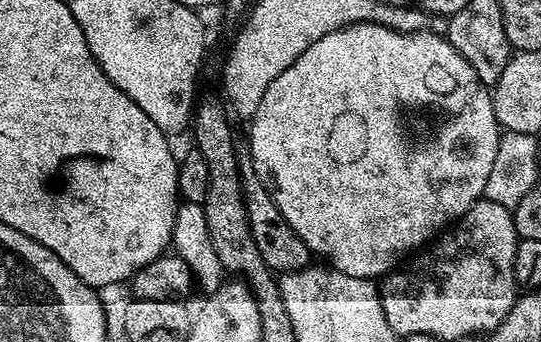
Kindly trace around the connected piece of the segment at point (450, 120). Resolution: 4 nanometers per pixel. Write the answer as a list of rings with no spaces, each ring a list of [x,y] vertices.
[[[357,21],[354,25],[329,31],[329,35],[321,35],[313,47],[305,50],[289,68],[277,75],[277,79],[273,79],[273,83],[269,83],[269,91],[265,91],[261,107],[257,107],[254,117],[249,121],[251,161],[261,180],[270,189],[271,198],[277,203],[281,215],[285,215],[289,227],[293,227],[293,231],[310,247],[312,254],[319,256],[320,253],[327,257],[326,264],[332,269],[340,269],[345,275],[379,279],[400,264],[399,257],[406,258],[426,246],[444,226],[458,221],[483,197],[485,183],[489,183],[489,171],[493,171],[493,159],[497,159],[501,136],[501,126],[495,117],[491,95],[492,90],[484,85],[477,71],[473,71],[466,59],[447,42],[446,36],[428,32],[398,33],[374,21]]]

